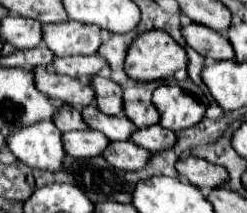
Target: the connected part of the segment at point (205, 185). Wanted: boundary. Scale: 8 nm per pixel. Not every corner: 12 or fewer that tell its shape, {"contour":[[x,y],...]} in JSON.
{"contour":[[194,155],[180,157],[176,171],[204,195],[226,185],[224,167]]}

